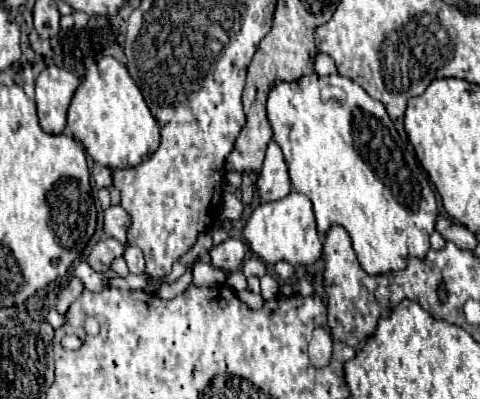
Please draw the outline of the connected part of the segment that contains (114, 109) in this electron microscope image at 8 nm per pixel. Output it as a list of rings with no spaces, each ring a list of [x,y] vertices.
[[[102,57],[86,69],[80,87],[68,109],[68,127],[82,141],[88,155],[104,167],[134,167],[152,155],[160,145],[160,127],[130,77],[128,69],[114,57]]]

